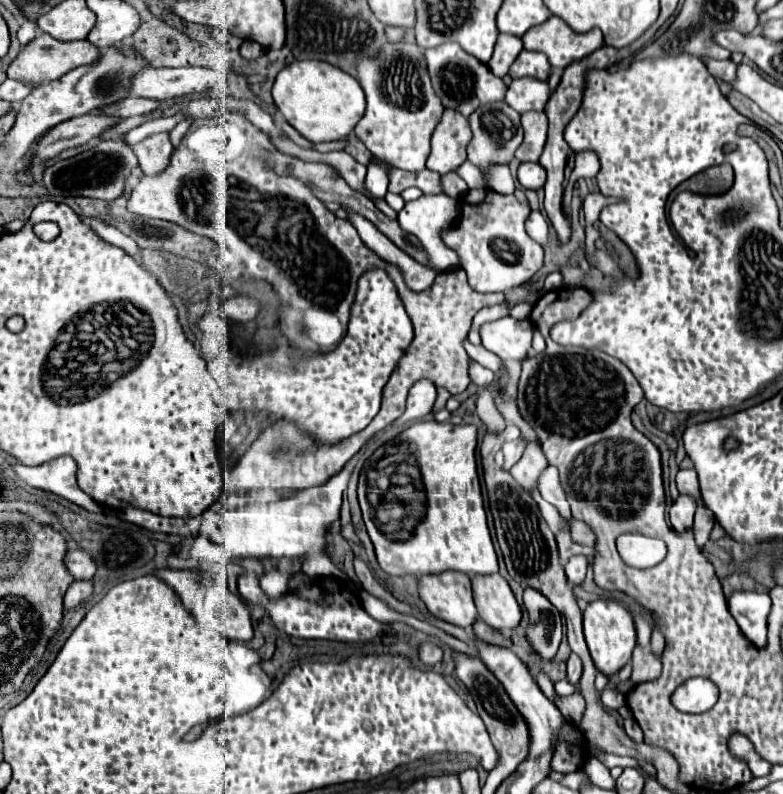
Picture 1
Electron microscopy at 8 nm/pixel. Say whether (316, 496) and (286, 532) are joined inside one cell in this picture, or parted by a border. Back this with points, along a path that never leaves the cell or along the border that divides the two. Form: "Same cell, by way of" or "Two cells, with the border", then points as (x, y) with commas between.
Same cell, by way of (285, 512)

